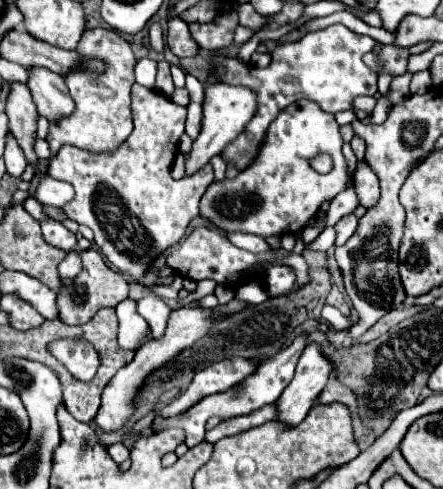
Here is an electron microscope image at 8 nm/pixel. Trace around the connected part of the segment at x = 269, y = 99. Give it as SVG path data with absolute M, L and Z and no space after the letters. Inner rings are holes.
M335 24L319 32L305 34L301 40L283 42L273 50L273 60L267 68L255 68L251 64L243 64L237 58L221 60L225 66L223 80L227 84L245 84L253 88L259 96L257 116L249 122L249 128L241 132L241 138L233 140L229 148L225 148L225 160L235 162L239 170L247 168L255 158L255 152L269 128L269 124L277 118L277 112L287 108L299 98L315 100L325 112L337 114L341 110L351 110L353 100L357 96L375 96L377 94L377 74L363 62L363 56L371 52L375 40L369 36L361 36L351 32L349 28ZM295 78L297 88L285 88L283 80Z

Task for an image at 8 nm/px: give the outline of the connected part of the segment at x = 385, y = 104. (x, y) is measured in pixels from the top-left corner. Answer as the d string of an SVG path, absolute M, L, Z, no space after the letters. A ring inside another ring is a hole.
M383 94L383 96L377 98L377 106L375 106L373 114L371 114L371 122L381 124L381 122L387 120L387 116L389 116L389 96Z

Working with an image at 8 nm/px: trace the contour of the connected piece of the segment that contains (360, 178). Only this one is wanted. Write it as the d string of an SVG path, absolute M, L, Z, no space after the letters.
M365 162L357 164L355 190L357 190L357 198L359 198L361 206L371 208L373 204L377 204L377 200L379 200L379 180Z

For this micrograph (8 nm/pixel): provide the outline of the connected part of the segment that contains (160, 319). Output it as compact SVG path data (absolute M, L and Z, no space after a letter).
M149 294L141 300L137 300L137 312L147 320L149 328L151 328L151 336L155 340L165 334L167 320L169 320L169 314L171 314L169 304L165 304L161 298Z

